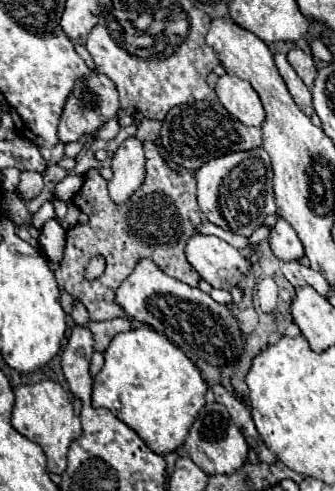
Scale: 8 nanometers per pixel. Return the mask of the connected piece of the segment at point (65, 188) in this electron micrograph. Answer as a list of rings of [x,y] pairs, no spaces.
[[[67,174],[61,182],[57,182],[57,186],[51,194],[51,200],[55,200],[55,198],[65,200],[65,202],[71,200],[79,192],[81,184],[83,184],[83,178],[79,178],[79,174]]]

